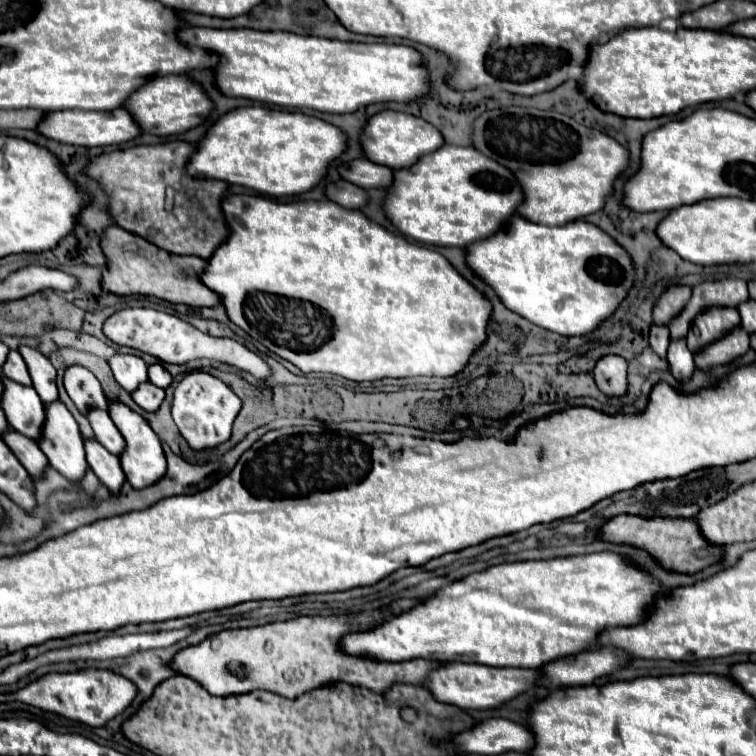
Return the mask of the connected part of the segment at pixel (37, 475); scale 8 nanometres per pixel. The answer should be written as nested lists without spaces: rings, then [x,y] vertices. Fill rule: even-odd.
[[[11,429],[11,435],[7,435],[7,439],[3,439],[3,441],[11,447],[15,457],[23,463],[23,467],[29,471],[29,475],[35,481],[43,479],[43,473],[49,467],[49,463],[37,443],[31,443],[31,439],[23,439],[23,435],[19,435],[13,429]]]

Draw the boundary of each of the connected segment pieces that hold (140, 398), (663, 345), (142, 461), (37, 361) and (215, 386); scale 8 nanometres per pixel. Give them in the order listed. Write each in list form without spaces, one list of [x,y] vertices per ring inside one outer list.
[[[143,383],[143,385],[141,385],[137,391],[133,391],[131,395],[133,395],[133,401],[135,401],[141,409],[145,409],[145,411],[149,411],[149,413],[155,413],[155,411],[161,407],[163,399],[165,399],[165,391],[159,389],[159,387],[155,387],[153,383]]]
[[[651,325],[649,345],[661,359],[665,359],[667,357],[667,349],[669,349],[669,329],[667,327],[659,327],[659,325]]]
[[[109,403],[109,415],[111,415],[113,423],[119,427],[121,435],[127,439],[127,451],[123,451],[123,455],[119,459],[121,459],[121,467],[125,471],[125,477],[127,477],[129,485],[133,489],[151,487],[167,471],[167,461],[165,461],[165,453],[163,453],[159,437],[151,431],[149,423],[143,417],[139,417],[135,411],[125,407],[123,403]]]
[[[19,347],[19,353],[23,355],[23,359],[29,367],[29,375],[33,379],[33,389],[39,393],[43,403],[57,401],[59,395],[57,395],[57,385],[55,385],[55,369],[49,363],[49,359],[31,347]]]
[[[191,371],[175,389],[173,399],[173,421],[179,427],[179,433],[189,443],[191,449],[203,451],[225,443],[231,437],[231,425],[241,409],[241,399],[217,377],[205,371]]]

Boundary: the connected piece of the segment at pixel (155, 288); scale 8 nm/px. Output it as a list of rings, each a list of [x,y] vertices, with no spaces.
[[[107,227],[101,237],[101,247],[109,261],[109,269],[103,277],[103,287],[115,295],[151,295],[169,303],[183,303],[189,307],[221,305],[221,297],[201,283],[201,275],[207,269],[207,259],[167,253],[155,247],[151,241],[121,227]]]

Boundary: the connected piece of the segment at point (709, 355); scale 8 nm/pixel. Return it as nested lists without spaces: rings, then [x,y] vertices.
[[[737,327],[723,339],[715,341],[713,347],[707,347],[699,355],[695,355],[695,365],[701,371],[709,371],[713,367],[733,363],[735,359],[743,357],[749,349],[751,347],[749,347],[747,331],[743,331],[743,327]]]

